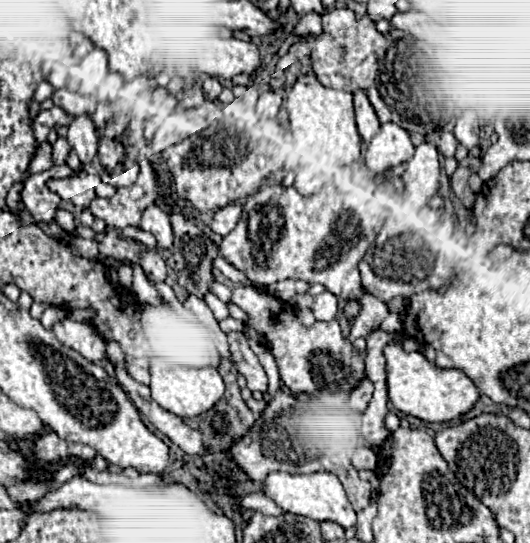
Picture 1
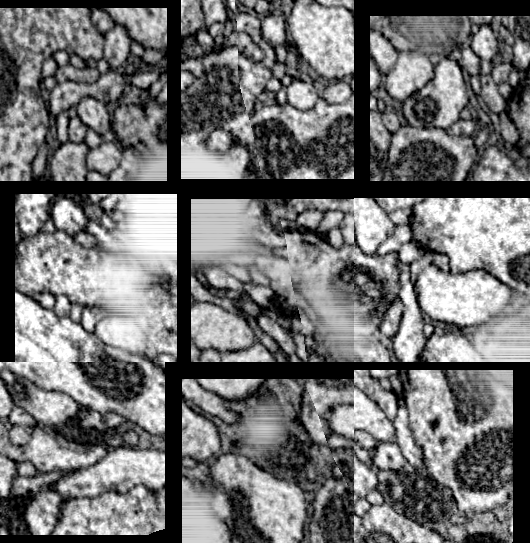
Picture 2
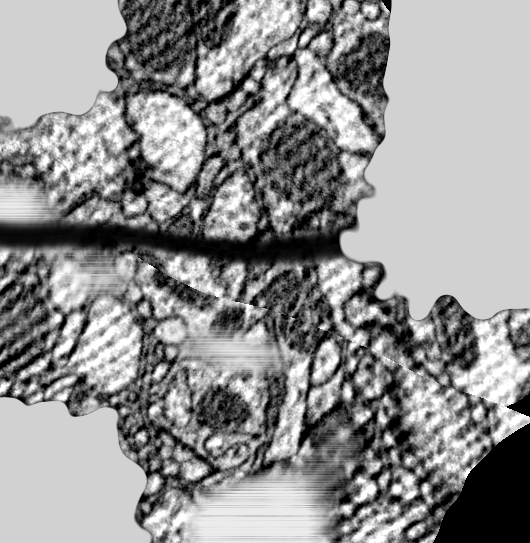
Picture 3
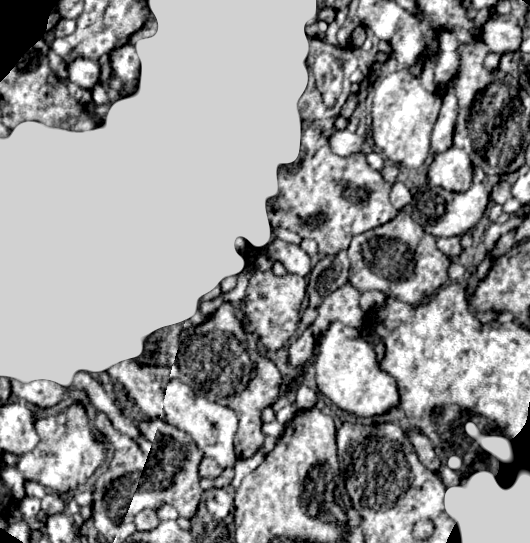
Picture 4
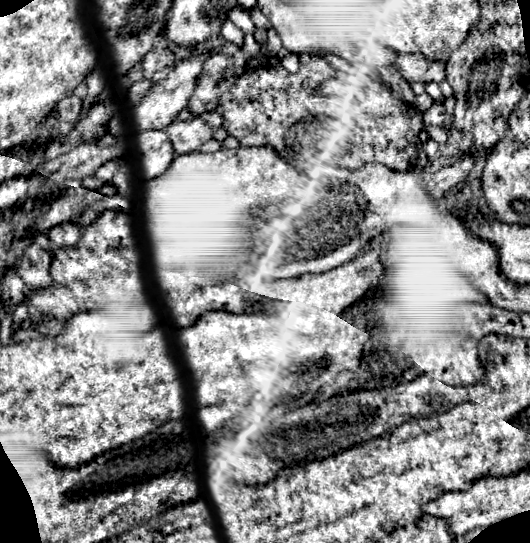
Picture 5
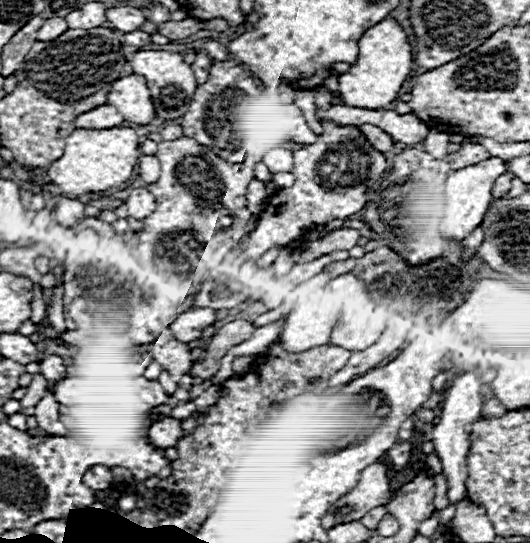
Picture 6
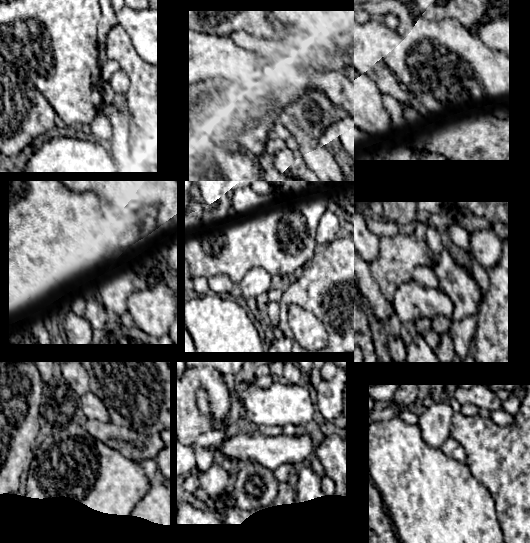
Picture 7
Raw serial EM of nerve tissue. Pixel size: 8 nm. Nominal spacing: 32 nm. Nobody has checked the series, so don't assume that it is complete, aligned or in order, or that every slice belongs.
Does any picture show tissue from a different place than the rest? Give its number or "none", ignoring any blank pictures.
5

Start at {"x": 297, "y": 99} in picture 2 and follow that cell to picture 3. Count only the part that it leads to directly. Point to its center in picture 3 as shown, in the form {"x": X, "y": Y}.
{"x": 169, "y": 330}

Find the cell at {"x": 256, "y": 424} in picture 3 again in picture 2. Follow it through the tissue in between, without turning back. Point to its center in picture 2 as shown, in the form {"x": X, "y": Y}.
{"x": 221, "y": 99}

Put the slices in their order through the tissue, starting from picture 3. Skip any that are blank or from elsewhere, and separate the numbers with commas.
3, 4, 7, 1, 6, 2

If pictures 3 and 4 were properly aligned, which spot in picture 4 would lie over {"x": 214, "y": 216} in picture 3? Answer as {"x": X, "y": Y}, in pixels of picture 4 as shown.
{"x": 294, "y": 299}

